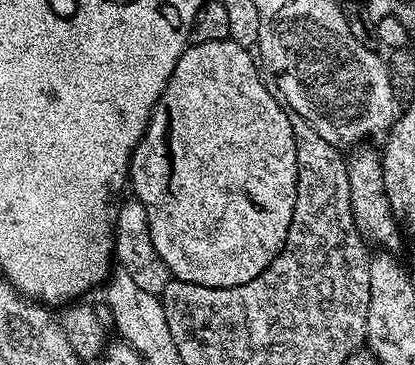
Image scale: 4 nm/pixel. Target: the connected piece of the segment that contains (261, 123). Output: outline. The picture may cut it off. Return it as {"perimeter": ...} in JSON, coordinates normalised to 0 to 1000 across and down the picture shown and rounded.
{"perimeter":[[[554,104],[460,121],[436,148],[427,181],[417,181],[417,203],[388,268],[373,282],[349,367],[316,427],[311,515],[340,553],[340,564],[349,564],[349,597],[359,597],[359,652],[369,652],[369,674],[378,696],[388,696],[388,718],[398,718],[414,759],[451,778],[559,789],[590,773],[610,773],[610,762],[619,762],[619,751],[639,742],[658,718],[658,707],[667,707],[696,641],[696,608],[706,608],[706,564],[716,553],[716,400],[706,378],[706,345],[696,345],[694,299],[651,238],[643,244],[634,233],[622,195],[627,197],[627,189],[619,184],[617,156],[598,134],[571,126],[571,115]]]}

